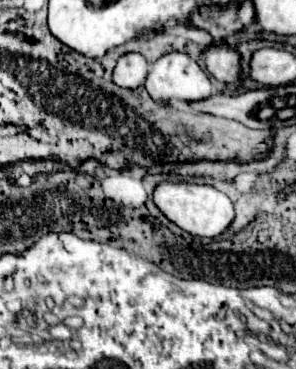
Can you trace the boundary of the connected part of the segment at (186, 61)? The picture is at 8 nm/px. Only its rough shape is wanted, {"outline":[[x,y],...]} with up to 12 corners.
{"outline":[[186,53],[150,67],[146,91],[156,103],[192,103],[212,95],[204,69]]}

